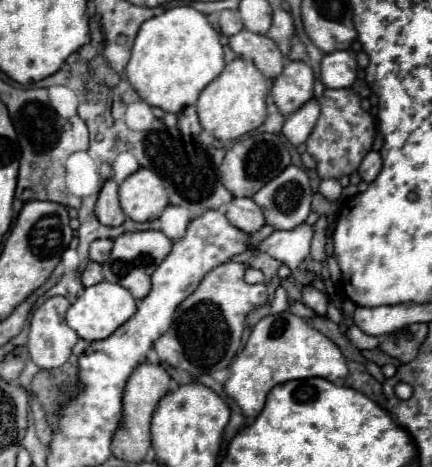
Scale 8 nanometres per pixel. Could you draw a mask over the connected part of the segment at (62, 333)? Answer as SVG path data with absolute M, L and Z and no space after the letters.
M49 297L31 317L27 347L31 359L41 369L61 367L79 339L77 333L65 323L69 305L71 303L65 297Z

